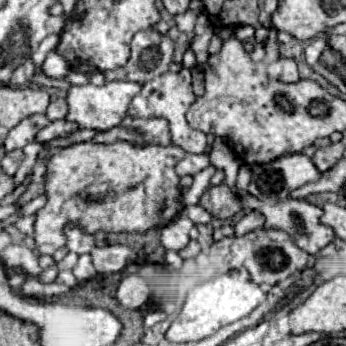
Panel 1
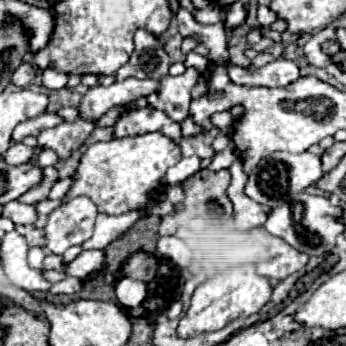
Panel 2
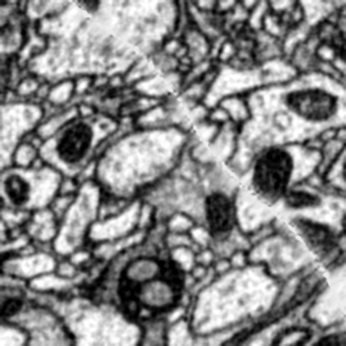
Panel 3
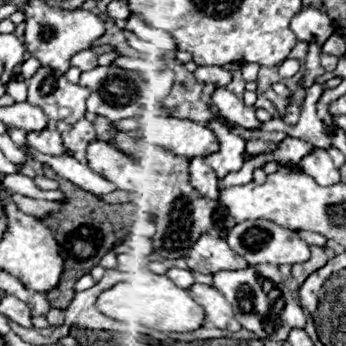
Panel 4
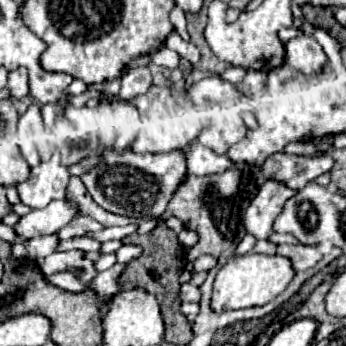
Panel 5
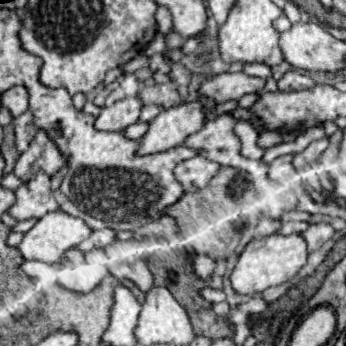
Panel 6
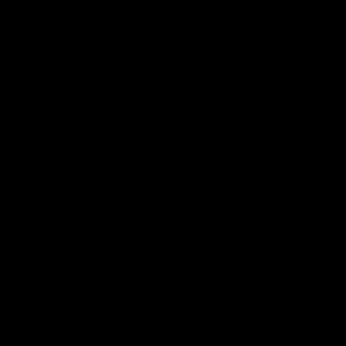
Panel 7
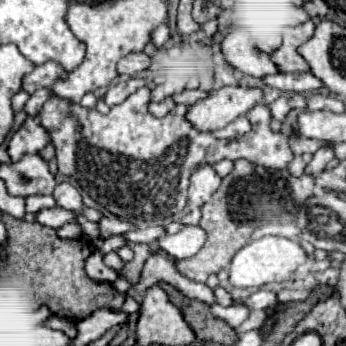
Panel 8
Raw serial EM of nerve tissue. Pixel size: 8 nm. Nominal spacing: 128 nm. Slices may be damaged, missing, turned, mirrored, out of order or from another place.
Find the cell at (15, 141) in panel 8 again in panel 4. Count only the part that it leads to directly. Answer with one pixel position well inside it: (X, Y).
(116, 94)

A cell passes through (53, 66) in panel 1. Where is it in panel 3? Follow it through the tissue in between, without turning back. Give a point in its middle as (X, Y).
(61, 94)

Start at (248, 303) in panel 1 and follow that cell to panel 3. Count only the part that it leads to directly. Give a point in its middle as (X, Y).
(232, 298)

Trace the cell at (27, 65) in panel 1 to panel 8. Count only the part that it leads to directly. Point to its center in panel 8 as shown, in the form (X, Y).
(41, 77)

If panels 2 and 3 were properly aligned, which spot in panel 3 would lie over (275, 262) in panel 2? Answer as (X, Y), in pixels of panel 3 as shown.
(278, 264)

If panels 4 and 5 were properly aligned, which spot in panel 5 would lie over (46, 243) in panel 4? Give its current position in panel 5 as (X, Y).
(124, 304)

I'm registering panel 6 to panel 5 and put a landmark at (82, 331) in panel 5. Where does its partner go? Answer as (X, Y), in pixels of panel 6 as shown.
(103, 338)

